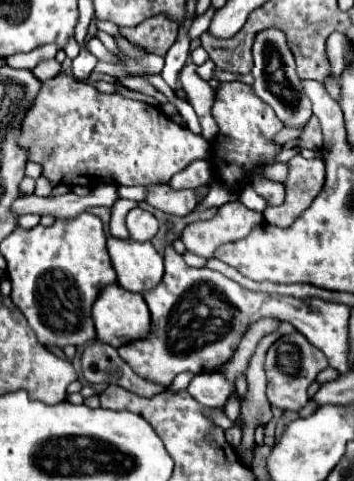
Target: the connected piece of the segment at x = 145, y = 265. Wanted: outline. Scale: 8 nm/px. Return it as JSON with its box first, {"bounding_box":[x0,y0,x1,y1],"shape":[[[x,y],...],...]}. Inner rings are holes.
{"bounding_box":[108,237,164,293],"shape":[[[108,237],[108,253],[118,283],[132,291],[142,293],[162,281],[164,263],[152,243],[134,243],[130,239]]]}

